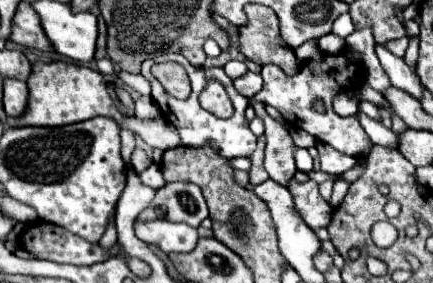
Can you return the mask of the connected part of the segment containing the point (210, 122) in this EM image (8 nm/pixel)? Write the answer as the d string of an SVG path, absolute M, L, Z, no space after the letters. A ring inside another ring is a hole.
M164 54L164 56L158 56L158 58L146 60L146 62L142 64L142 76L150 82L150 86L152 86L152 98L154 98L154 102L160 106L162 116L164 116L170 124L174 124L174 126L178 128L182 146L192 146L192 148L210 146L210 148L214 148L214 152L218 152L218 154L224 156L224 158L236 158L236 156L246 156L246 158L250 158L250 156L252 156L252 152L256 150L256 136L254 136L252 130L248 128L248 120L246 120L246 116L244 116L244 112L246 112L246 108L248 108L250 102L248 102L248 98L244 98L242 94L236 92L236 88L234 88L234 84L232 84L232 78L224 72L224 68L220 68L220 66L218 66L218 68L194 68L182 54ZM164 60L174 60L174 62L184 64L184 68L186 68L186 72L188 72L188 76L190 76L190 82L192 82L192 94L190 94L188 100L172 98L172 96L162 88L162 84L152 76L150 68L152 68L156 62L164 62ZM212 78L220 80L220 82L226 86L226 92L230 94L232 104L234 104L234 108L236 108L236 110L234 110L234 116L230 116L228 120L216 118L214 114L206 112L206 110L200 106L200 102L198 102L198 96L200 96L204 84L206 84L208 80L212 80Z

